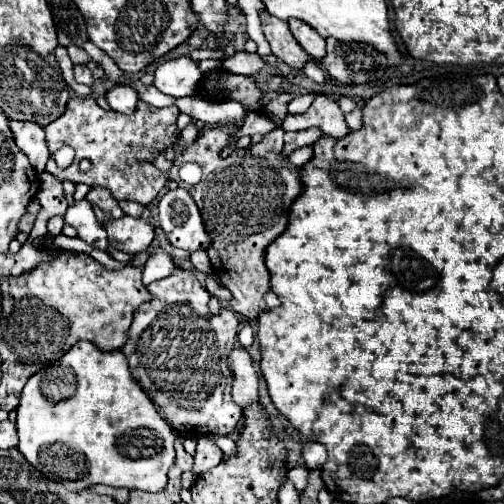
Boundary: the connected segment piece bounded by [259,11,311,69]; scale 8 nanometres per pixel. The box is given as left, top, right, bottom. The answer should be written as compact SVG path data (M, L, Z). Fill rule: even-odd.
M261 11L261 23L263 23L263 33L271 45L271 51L275 57L285 61L293 69L301 69L307 59L311 59L301 45L291 37L287 21L277 21L277 17L269 17L269 13Z

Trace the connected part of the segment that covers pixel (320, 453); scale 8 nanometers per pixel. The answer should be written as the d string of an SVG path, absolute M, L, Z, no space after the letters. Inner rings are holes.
M311 443L303 447L303 459L307 463L309 469L321 469L327 461L327 453L325 447L321 443Z

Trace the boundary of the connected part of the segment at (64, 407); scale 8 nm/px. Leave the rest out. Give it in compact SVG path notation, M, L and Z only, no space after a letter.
M79 341L59 361L31 375L17 407L17 449L45 477L73 491L83 491L93 485L109 485L129 491L143 489L159 493L165 489L169 481L167 471L175 461L175 433L177 431L145 397L139 383L133 381L125 355L121 351L99 351L89 341Z

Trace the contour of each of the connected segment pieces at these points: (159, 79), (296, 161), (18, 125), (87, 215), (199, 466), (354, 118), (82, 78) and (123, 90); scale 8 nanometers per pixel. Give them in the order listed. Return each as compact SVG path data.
M175 57L169 61L163 61L155 69L155 81L153 85L175 99L193 95L197 91L197 85L201 81L203 73L199 71L197 63L191 57Z
M301 147L301 149L295 149L291 155L289 155L289 161L297 167L301 167L303 163L307 163L313 155L313 149L311 147Z
M9 121L9 127L13 131L13 137L15 137L15 143L19 145L19 149L29 157L35 171L41 173L45 169L47 159L51 157L47 145L45 145L43 127L33 125L33 123L23 123L23 121Z
M83 199L83 201L75 203L75 205L71 205L71 207L67 209L67 213L63 215L63 219L65 219L67 225L71 225L71 227L77 229L79 237L81 237L87 245L91 245L91 247L95 247L95 249L99 249L99 251L107 251L107 247L109 247L109 243L107 243L107 233L105 233L105 229L97 223L95 213L93 213L93 207L91 207L89 201Z
M203 435L197 439L197 451L195 451L195 463L193 463L193 473L201 475L209 469L213 469L215 465L219 465L219 461L223 459L223 451L213 443L213 439L209 435Z
M363 99L355 105L355 109L351 111L351 113L347 113L345 115L345 121L347 121L347 127L349 127L349 131L357 131L359 127L361 127L361 109L363 109L363 105L361 103L365 103Z
M75 65L73 75L75 75L75 81L77 83L83 83L83 85L91 85L95 81L93 75L91 75L91 71L87 69L87 65Z
M113 85L107 93L105 93L105 99L109 103L109 107L113 111L119 111L119 113L133 113L135 107L137 107L137 101L139 101L139 93L133 85Z

